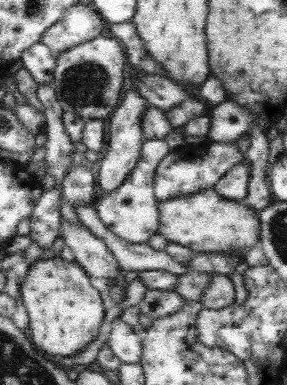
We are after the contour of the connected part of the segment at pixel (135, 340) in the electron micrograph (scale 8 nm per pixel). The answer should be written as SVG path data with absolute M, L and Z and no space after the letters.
M120 317L113 320L112 332L107 342L123 363L141 364L143 362L144 335L135 332L135 328Z

